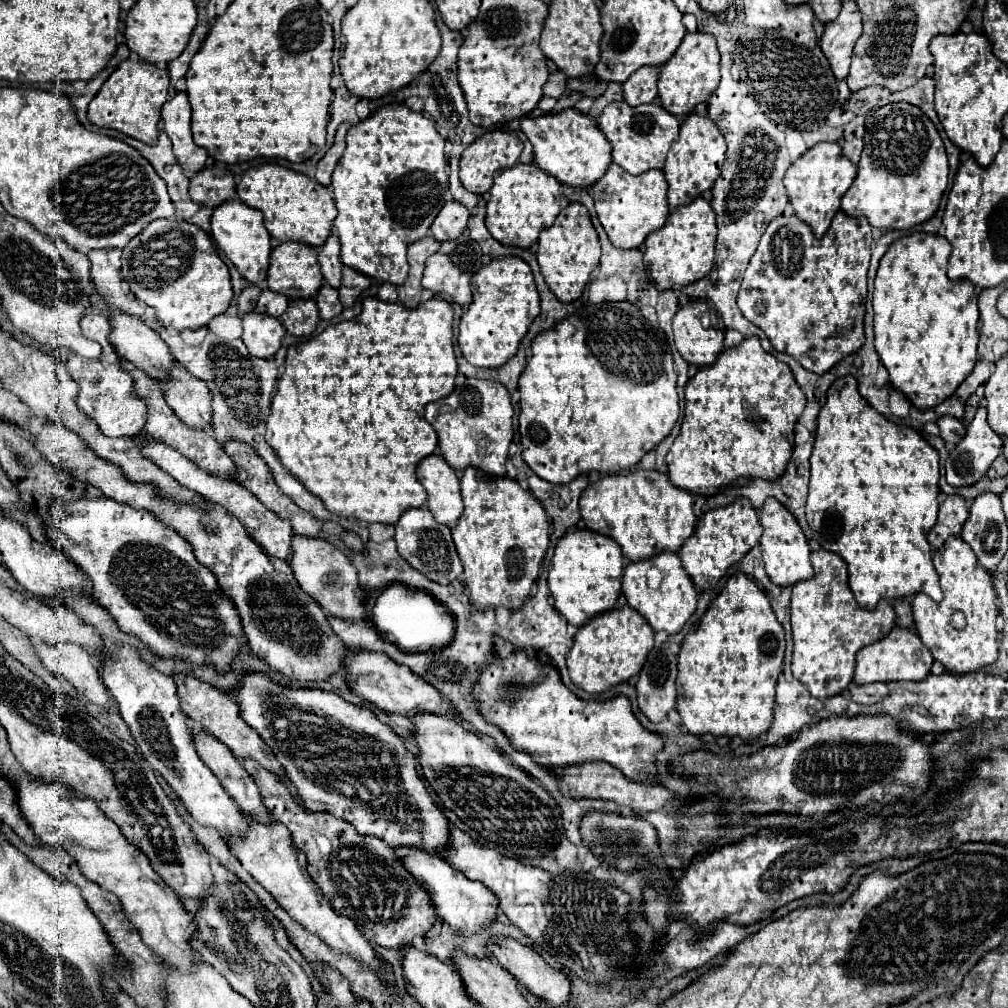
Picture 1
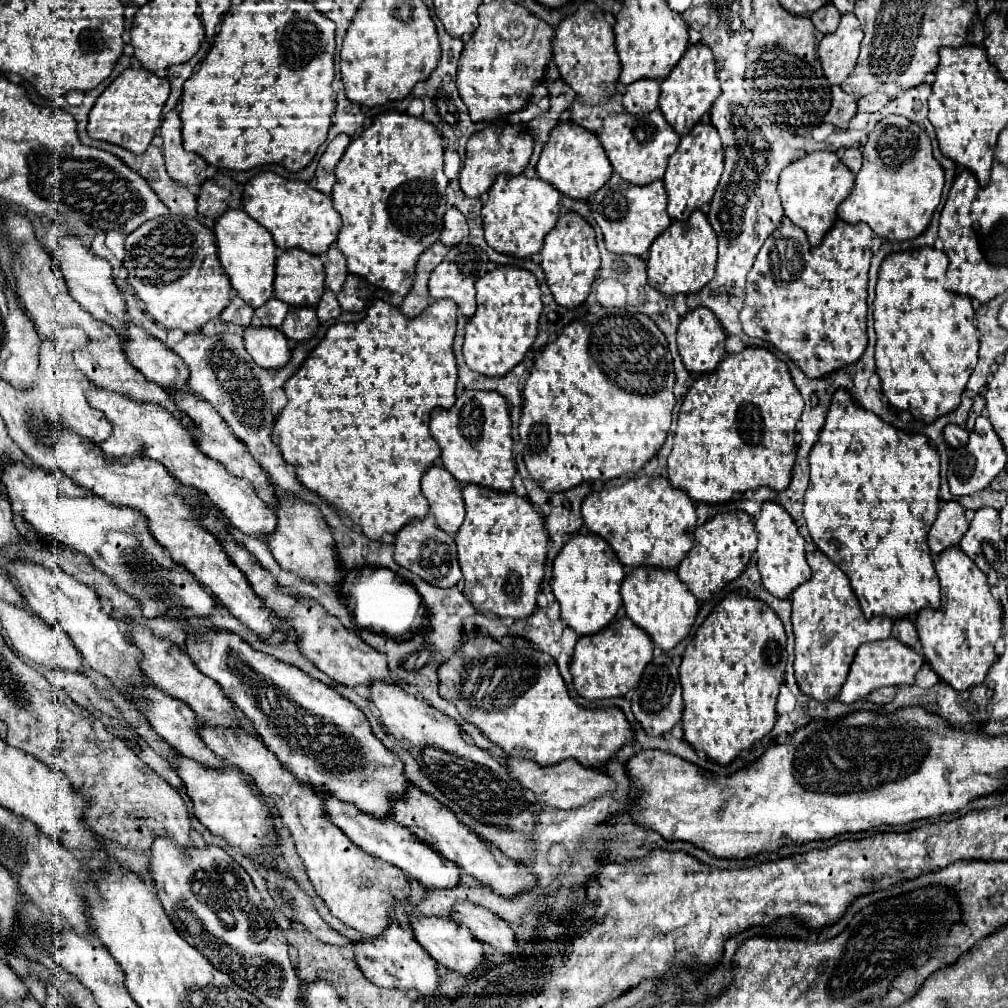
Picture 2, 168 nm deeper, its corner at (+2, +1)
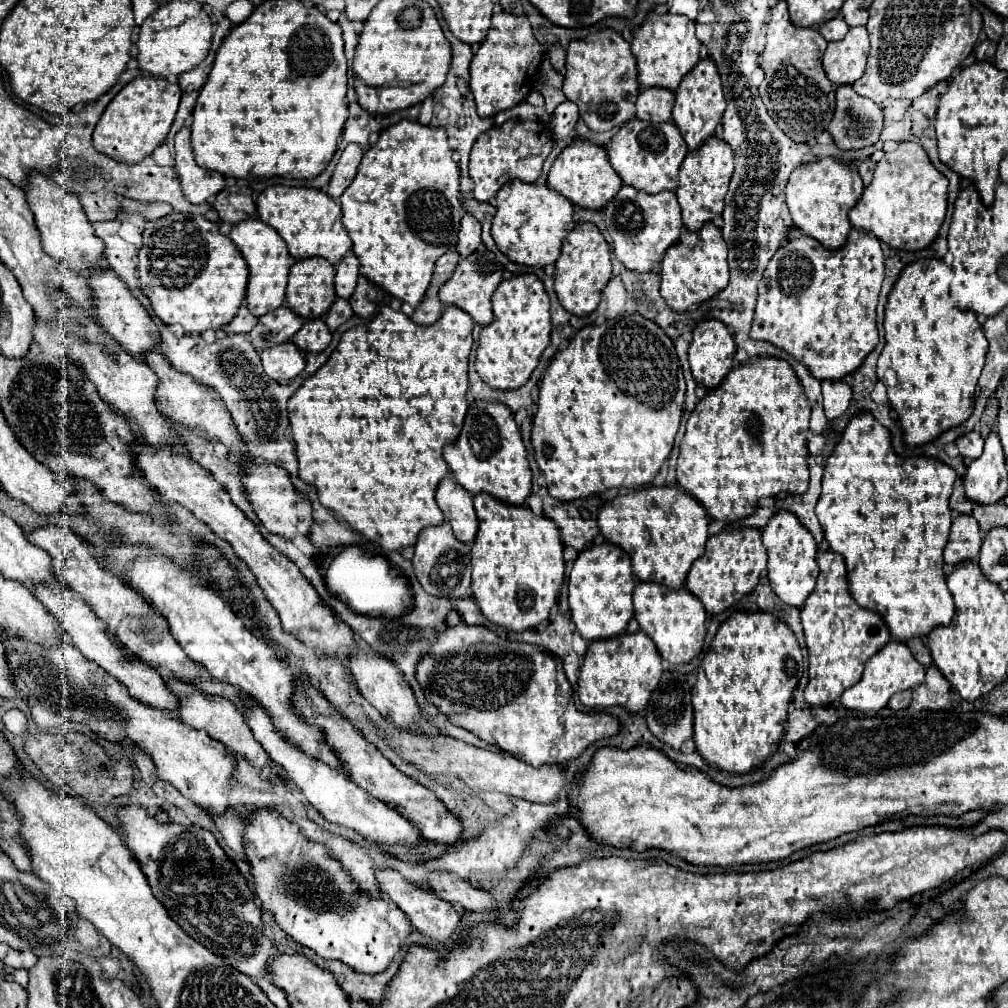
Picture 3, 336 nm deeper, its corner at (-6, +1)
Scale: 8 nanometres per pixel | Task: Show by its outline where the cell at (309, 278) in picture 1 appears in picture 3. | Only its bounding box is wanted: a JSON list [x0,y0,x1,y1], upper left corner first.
[286,258,336,318]

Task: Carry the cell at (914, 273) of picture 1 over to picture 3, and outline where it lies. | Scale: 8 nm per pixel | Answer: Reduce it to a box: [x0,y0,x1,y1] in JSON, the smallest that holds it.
[878,258,988,446]

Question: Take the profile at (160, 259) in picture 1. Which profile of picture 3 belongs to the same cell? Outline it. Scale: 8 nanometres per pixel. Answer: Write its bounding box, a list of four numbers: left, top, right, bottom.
[138,212,248,334]

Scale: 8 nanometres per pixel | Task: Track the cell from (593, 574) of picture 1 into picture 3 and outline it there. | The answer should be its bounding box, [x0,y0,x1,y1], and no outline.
[568,542,636,640]

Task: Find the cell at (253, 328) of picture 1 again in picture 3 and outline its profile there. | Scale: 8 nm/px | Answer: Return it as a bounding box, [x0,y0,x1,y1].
[260,342,304,382]

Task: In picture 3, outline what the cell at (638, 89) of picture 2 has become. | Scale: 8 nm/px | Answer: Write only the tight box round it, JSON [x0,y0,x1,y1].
[636,88,674,122]

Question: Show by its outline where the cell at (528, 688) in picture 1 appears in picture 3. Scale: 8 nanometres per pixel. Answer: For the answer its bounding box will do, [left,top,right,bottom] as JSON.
[418,626,622,766]

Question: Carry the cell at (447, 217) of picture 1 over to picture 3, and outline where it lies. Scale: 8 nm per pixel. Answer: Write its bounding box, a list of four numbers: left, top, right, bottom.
[456,214,482,254]

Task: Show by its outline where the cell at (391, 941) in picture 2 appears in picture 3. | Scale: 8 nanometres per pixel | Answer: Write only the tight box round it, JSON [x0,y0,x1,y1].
[244,808,414,974]

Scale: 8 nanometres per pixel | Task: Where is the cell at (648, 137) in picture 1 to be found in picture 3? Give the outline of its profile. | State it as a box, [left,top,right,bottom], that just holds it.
[608,120,688,194]

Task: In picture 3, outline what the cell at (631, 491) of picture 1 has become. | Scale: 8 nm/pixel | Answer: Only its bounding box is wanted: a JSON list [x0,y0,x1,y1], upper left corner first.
[598,486,708,590]

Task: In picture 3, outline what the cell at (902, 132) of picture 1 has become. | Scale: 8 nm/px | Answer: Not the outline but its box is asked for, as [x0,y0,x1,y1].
[850,142,948,250]

